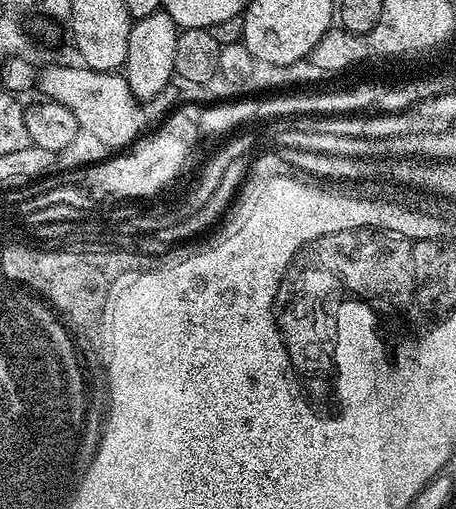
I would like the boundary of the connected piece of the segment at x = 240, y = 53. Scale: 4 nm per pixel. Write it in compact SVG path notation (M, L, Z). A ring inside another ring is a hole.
M243 42L234 45L224 46L220 49L218 68L214 69L214 74L202 82L187 81L180 76L173 76L170 87L173 90L172 102L186 105L208 105L223 101L232 101L243 97L248 97L258 93L260 89L274 89L292 87L292 76L296 75L296 67L290 65L275 65L270 61L258 61L243 45Z

